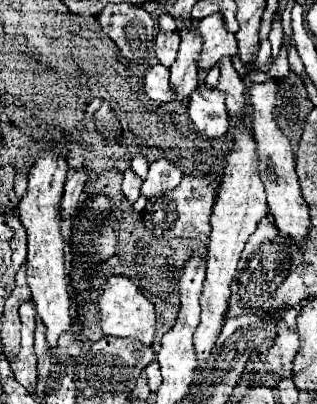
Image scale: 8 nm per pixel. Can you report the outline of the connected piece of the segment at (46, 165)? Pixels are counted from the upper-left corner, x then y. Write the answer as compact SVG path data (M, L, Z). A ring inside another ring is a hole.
M40 153L34 167L28 173L28 191L20 199L18 217L28 233L28 259L26 275L32 289L32 301L36 305L40 321L46 325L46 343L56 347L64 331L70 331L70 293L68 293L68 275L64 267L64 239L60 235L60 217L58 205L62 199L62 187L66 181L68 165L64 155L58 153Z

